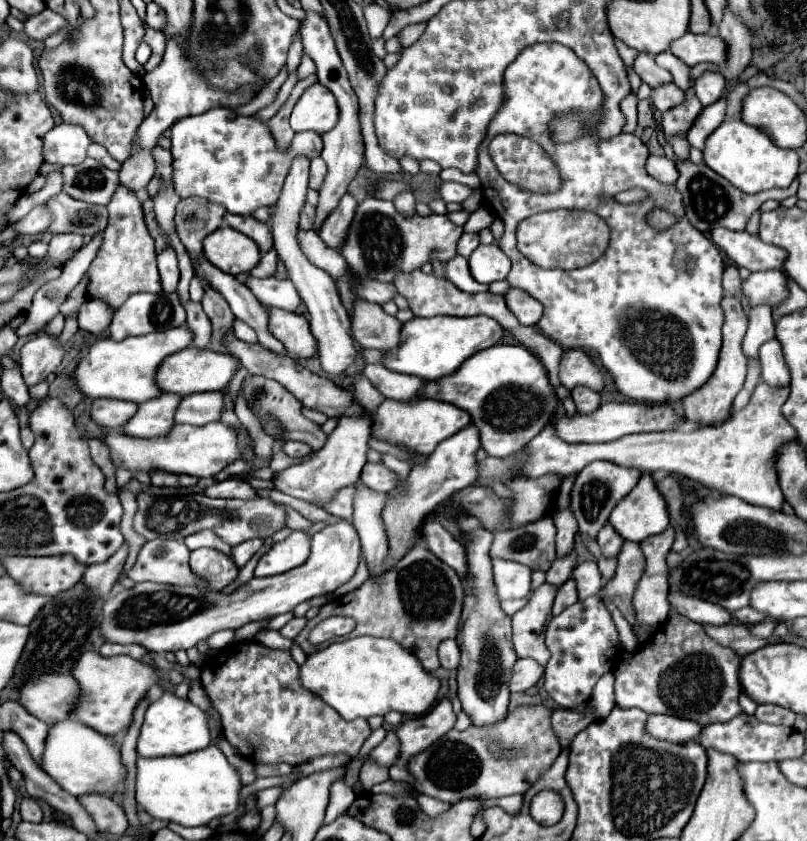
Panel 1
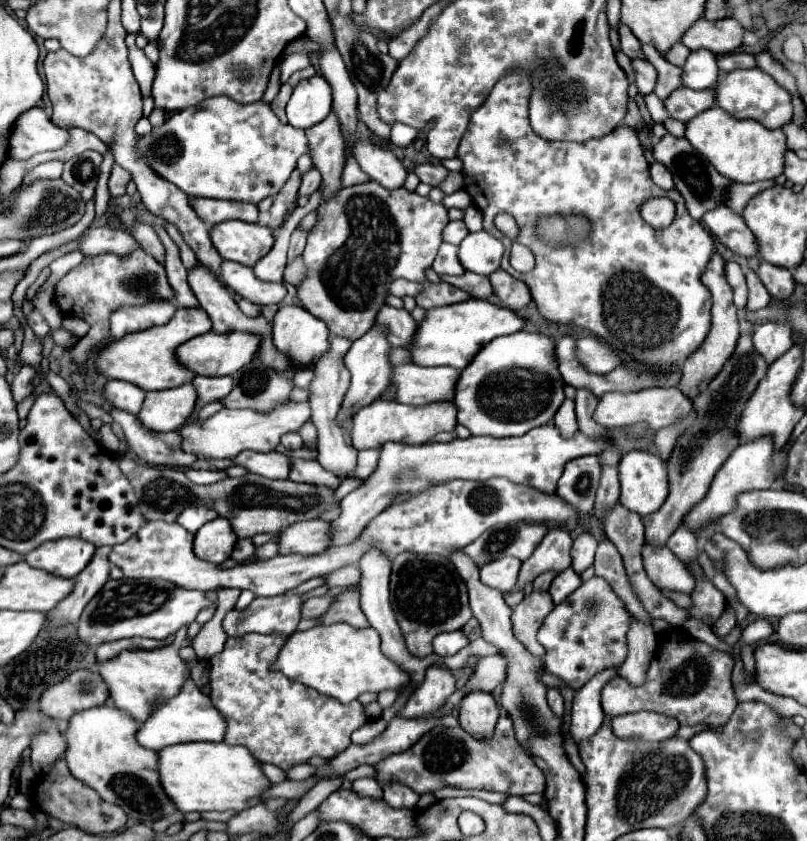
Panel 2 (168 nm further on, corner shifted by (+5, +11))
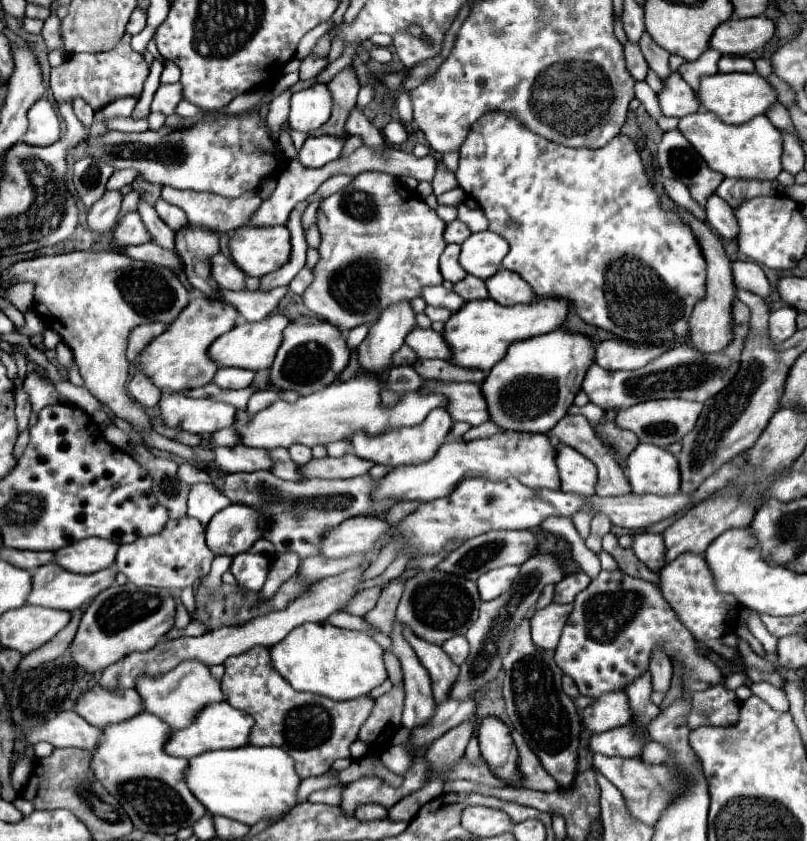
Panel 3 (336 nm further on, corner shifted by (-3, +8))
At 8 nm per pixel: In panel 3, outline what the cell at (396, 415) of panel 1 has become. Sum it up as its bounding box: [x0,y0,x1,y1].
[352,410,452,466]

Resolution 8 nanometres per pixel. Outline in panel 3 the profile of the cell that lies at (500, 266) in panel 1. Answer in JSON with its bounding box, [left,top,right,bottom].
[458,230,508,280]

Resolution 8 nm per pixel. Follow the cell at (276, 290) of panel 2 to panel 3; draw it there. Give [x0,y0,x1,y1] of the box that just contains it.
[210,252,244,290]

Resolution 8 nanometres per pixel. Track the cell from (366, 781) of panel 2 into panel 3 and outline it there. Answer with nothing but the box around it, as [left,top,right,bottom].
[356,804,388,822]

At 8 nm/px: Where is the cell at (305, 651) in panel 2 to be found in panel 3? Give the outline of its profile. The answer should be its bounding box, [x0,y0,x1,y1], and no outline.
[270,622,386,700]

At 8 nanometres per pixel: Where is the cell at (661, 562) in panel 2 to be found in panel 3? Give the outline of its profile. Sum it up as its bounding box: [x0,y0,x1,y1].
[632,532,664,572]

